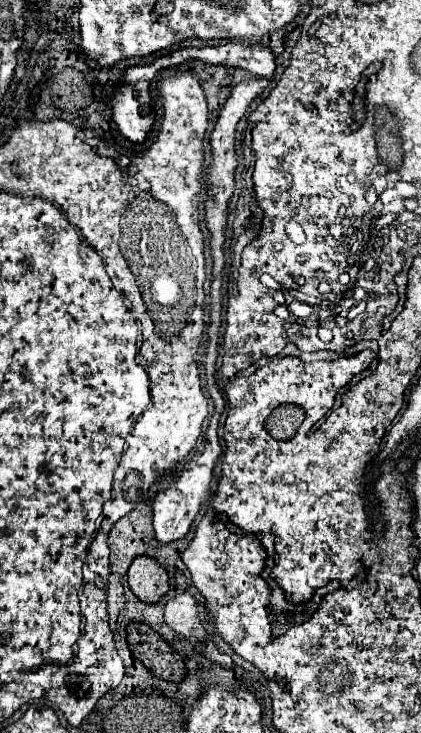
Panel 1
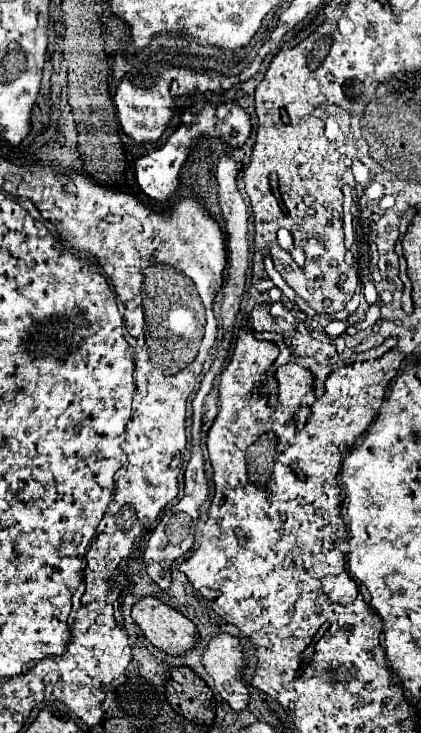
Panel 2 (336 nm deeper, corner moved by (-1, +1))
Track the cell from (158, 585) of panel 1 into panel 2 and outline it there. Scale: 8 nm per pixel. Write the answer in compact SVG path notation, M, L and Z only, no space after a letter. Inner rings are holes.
M154 595L142 597L132 607L132 619L146 639L164 653L180 655L196 645L194 623Z

